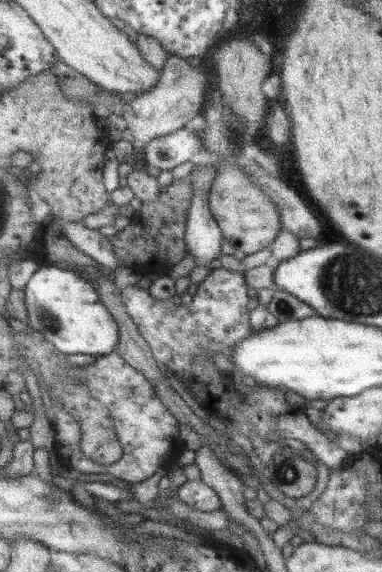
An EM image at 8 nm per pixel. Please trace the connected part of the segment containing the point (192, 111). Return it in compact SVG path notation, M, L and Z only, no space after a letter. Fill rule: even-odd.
M169 54L159 72L160 77L154 86L137 95L128 105L123 105L121 117L126 121L126 128L133 137L131 144L134 153L143 151L149 140L183 128L187 121L201 112L208 93L210 71L205 65L201 68L191 67L185 58Z

